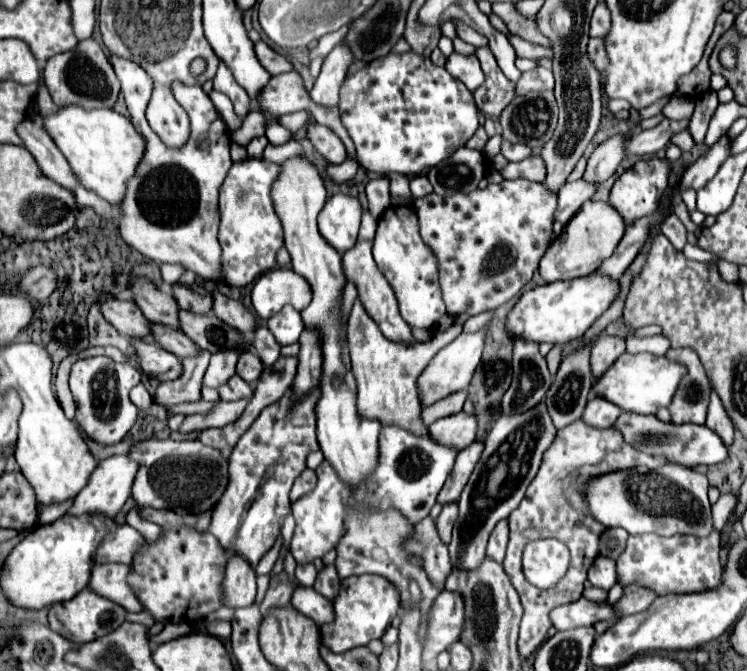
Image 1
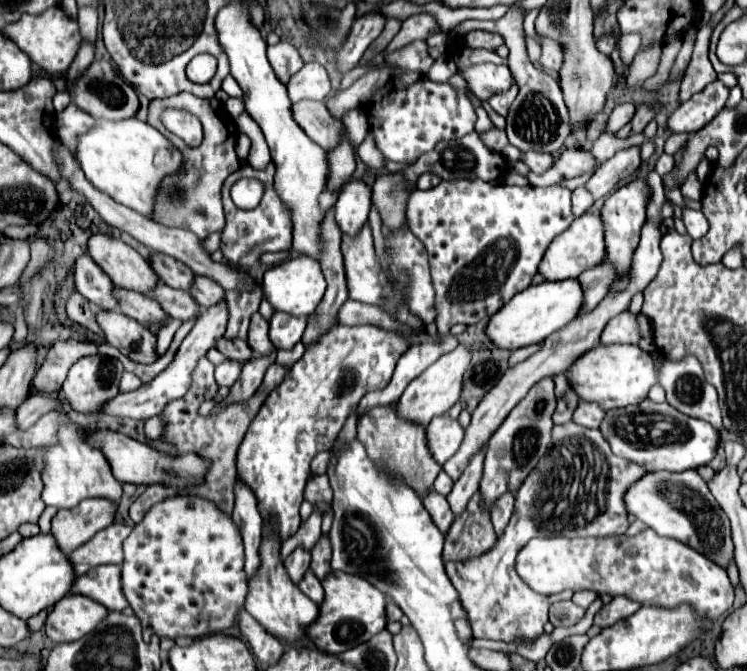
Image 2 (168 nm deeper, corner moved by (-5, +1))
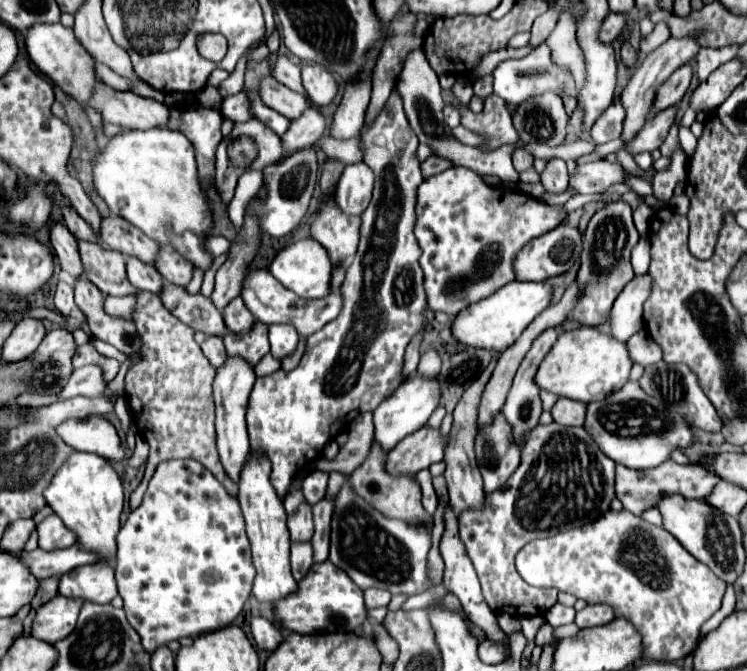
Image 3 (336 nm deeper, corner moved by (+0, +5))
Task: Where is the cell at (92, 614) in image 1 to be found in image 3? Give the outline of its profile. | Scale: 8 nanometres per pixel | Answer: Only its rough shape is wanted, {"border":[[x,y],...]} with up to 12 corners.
{"border":[[56,595],[36,611],[32,637],[66,639],[82,599]]}

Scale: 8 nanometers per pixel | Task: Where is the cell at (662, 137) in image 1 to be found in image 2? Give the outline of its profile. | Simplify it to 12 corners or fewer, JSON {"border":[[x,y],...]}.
{"border":[[719,79],[685,101],[669,119],[673,133],[695,133],[727,103]]}

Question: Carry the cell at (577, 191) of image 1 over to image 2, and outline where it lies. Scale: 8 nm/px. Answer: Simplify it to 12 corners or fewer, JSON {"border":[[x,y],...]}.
{"border":[[641,147],[617,151],[587,181],[607,197],[641,165]]}

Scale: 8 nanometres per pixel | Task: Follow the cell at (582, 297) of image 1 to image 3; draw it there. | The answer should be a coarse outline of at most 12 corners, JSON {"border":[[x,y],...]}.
{"border":[[512,281],[452,323],[462,343],[504,353],[552,303],[546,281]]}

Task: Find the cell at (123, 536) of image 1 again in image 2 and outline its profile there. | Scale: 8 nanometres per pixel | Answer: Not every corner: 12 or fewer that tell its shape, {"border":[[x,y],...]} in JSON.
{"border":[[111,523],[69,553],[75,575],[123,563],[131,527]]}

